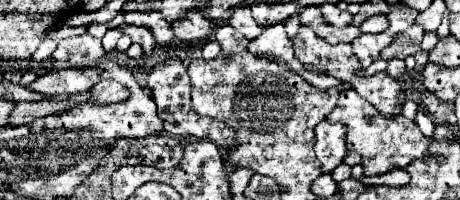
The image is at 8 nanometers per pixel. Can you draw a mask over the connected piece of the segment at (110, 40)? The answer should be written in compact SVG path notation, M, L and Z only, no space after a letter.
M114 28L114 30L108 30L104 37L102 38L102 45L105 52L110 52L110 50L114 50L116 48L116 42L118 42L118 38L122 36L122 32L118 30L118 28Z

